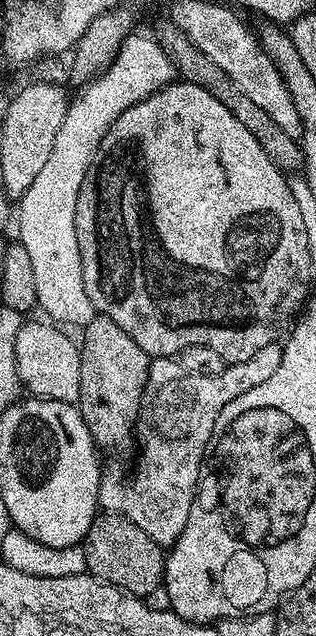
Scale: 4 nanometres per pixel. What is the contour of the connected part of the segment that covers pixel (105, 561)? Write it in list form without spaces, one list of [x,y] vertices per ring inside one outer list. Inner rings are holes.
[[[101,514],[90,525],[82,546],[88,571],[102,582],[128,591],[131,595],[149,595],[164,582],[165,552],[124,515]]]

